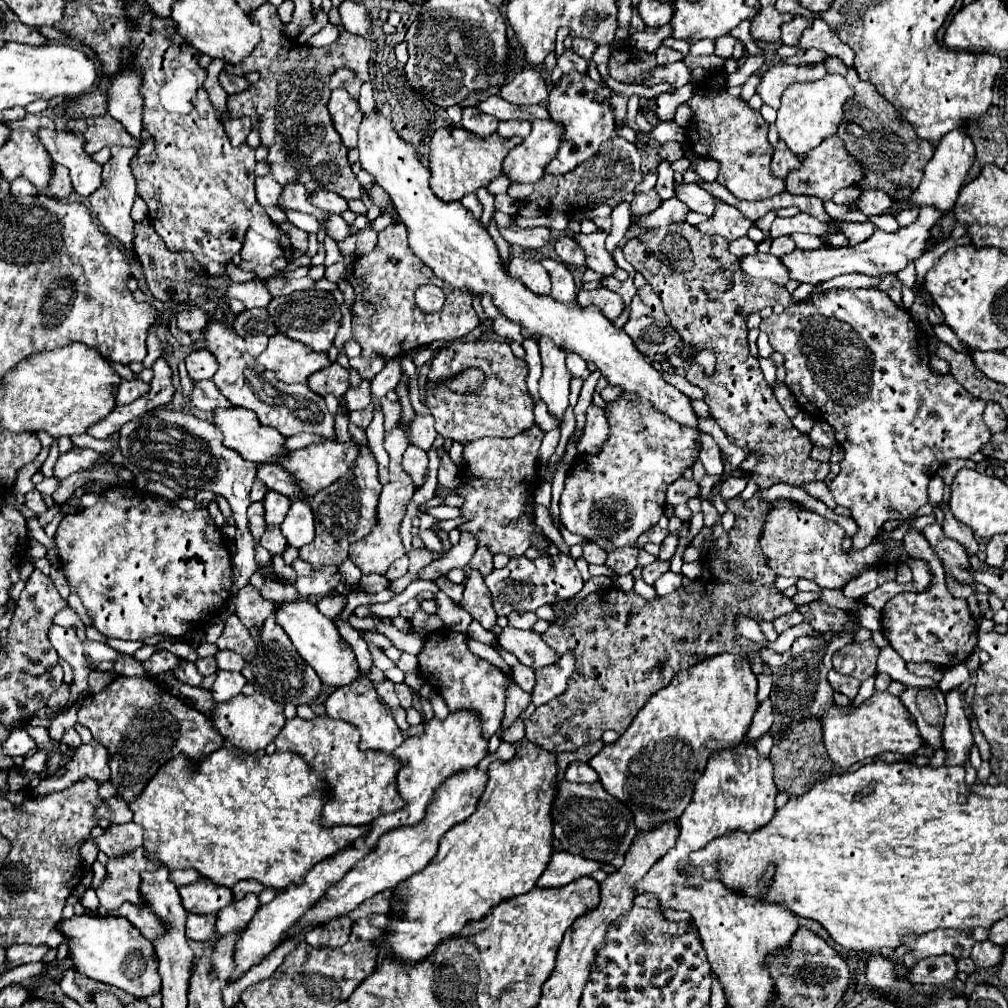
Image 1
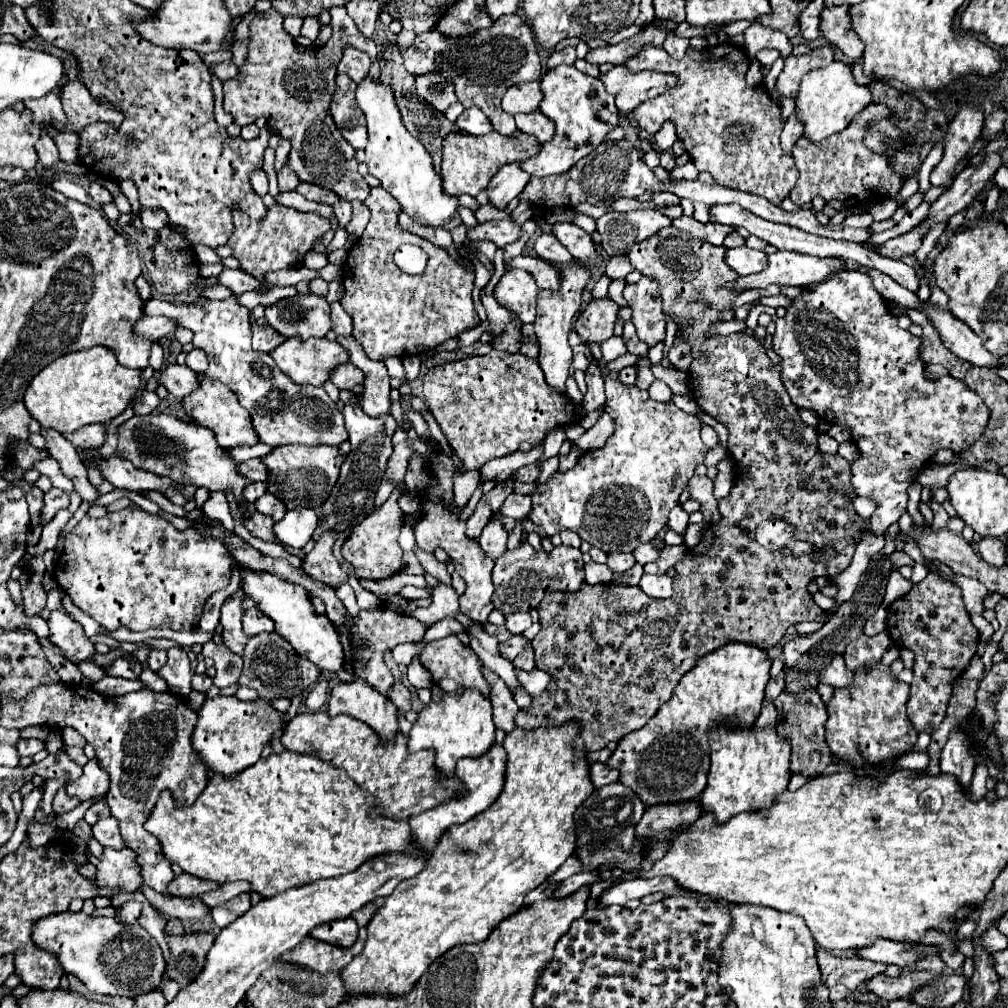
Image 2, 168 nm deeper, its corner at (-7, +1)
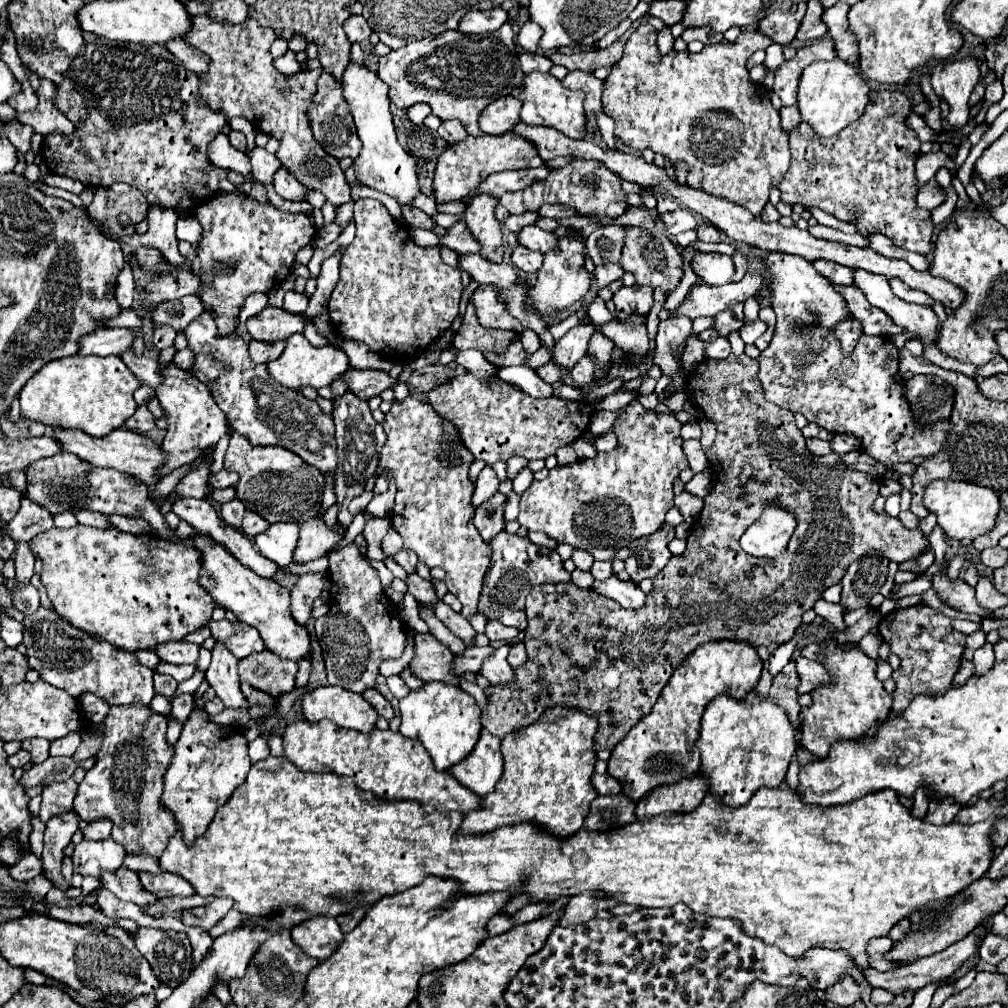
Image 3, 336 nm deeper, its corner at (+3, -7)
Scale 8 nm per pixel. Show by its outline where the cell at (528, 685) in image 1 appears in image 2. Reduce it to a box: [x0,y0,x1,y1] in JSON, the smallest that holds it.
[512,644,534,670]

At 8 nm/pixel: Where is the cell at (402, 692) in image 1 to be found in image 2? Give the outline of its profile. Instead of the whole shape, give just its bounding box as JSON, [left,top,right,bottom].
[388,682,410,712]

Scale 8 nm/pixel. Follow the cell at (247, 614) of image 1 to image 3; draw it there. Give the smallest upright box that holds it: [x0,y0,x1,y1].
[208,620,266,658]

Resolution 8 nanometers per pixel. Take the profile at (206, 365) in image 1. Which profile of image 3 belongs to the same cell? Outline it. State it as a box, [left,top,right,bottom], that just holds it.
[174,348,194,372]

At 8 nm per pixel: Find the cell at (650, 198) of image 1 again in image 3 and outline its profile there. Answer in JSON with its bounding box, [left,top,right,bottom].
[660,210,698,236]

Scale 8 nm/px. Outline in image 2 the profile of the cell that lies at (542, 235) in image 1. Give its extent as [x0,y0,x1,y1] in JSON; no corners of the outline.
[466,220,520,248]

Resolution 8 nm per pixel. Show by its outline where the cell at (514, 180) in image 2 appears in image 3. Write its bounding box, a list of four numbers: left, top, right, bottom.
[464,196,502,262]

